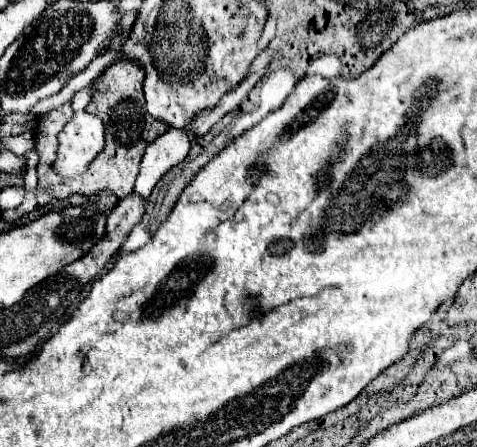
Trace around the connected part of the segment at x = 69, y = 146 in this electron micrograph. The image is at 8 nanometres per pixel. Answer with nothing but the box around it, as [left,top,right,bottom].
[54,119,104,177]

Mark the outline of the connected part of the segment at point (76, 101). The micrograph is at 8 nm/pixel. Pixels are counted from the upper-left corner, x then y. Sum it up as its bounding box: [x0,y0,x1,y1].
[72,87,90,113]

